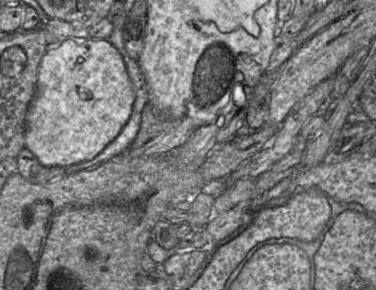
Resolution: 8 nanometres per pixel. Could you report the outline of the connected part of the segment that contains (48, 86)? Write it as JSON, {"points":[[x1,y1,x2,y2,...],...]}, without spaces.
{"points":[[67,39,61,44,50,46,43,55,36,82,36,93,28,108,25,118,25,147,29,149,37,160,47,167,68,167,80,162,90,161,95,158,104,148,111,143,121,132,127,123,135,101,135,91,130,81,126,65,119,51,108,41,103,39]]}

